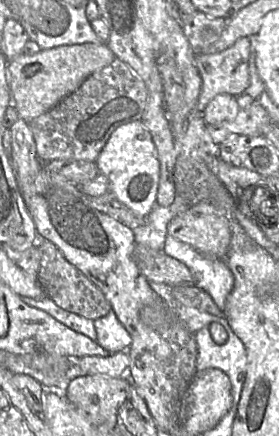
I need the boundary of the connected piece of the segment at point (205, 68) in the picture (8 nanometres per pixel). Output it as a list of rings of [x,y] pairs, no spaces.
[[[238,39],[227,49],[213,55],[196,55],[195,63],[201,77],[197,109],[203,112],[218,94],[235,97],[245,93],[250,85],[250,40]]]

